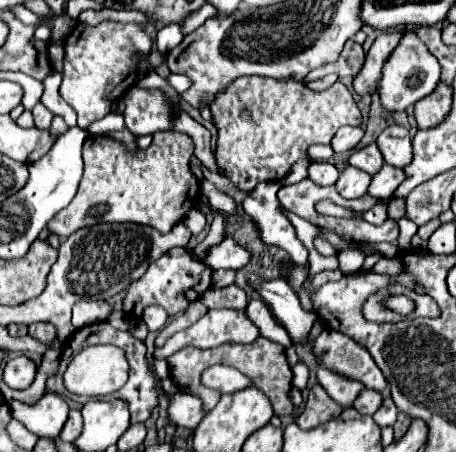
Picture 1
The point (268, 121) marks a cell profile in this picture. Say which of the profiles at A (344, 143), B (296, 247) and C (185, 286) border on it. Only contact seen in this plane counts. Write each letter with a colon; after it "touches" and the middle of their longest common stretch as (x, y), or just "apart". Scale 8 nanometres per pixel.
A: touches (339, 128)
B: touches (262, 182)
C: apart

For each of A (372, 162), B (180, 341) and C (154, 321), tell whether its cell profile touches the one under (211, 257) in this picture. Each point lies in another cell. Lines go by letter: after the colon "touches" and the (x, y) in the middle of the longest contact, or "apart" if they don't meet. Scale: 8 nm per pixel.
A: apart
B: apart
C: apart

